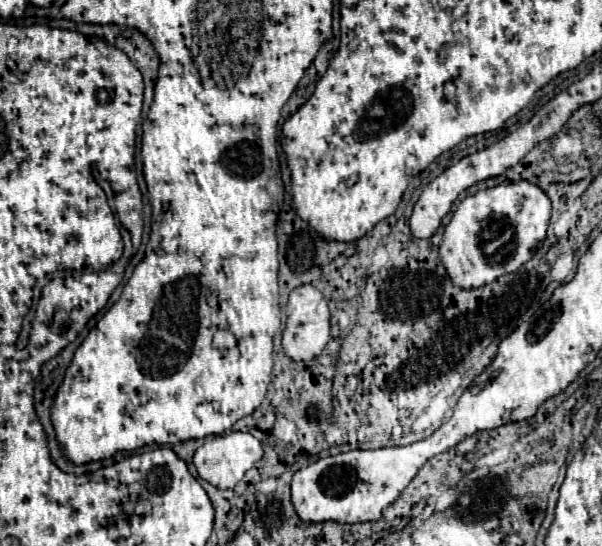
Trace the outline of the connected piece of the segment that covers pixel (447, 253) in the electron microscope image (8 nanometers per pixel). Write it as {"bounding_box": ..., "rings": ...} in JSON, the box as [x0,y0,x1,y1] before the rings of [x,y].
{"bounding_box":[440,180,550,290],"rings":[[[526,180],[503,182],[466,196],[454,210],[440,242],[440,262],[454,286],[472,290],[492,284],[496,278],[526,264],[546,238],[550,200]]]}

